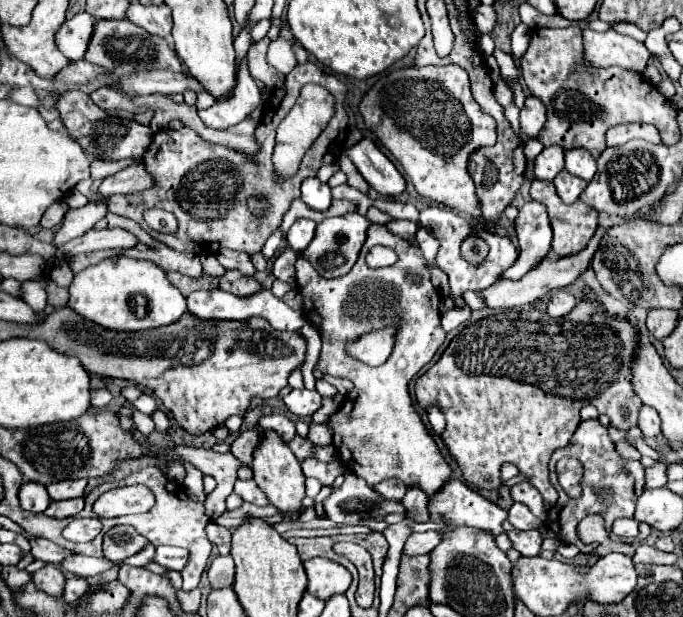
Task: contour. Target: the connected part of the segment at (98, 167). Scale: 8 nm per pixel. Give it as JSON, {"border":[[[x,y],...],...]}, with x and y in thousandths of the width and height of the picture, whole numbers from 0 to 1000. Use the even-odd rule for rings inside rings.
{"border":[[[138,259],[135,263],[135,292],[152,292],[152,288],[170,282],[173,276],[184,272],[187,266],[193,266],[193,259],[184,259],[184,263],[146,263],[146,259]]]}

